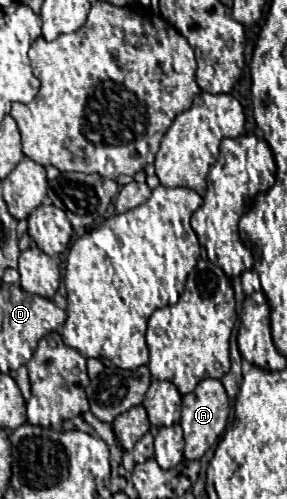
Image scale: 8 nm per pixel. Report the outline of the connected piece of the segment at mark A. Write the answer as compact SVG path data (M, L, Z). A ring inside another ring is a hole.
M204 378L198 382L198 386L190 394L186 394L182 398L180 424L184 428L184 442L186 442L184 458L186 460L200 460L204 456L204 452L220 440L220 436L226 428L226 422L228 422L228 414L230 414L230 400L228 400L228 394L220 380Z

